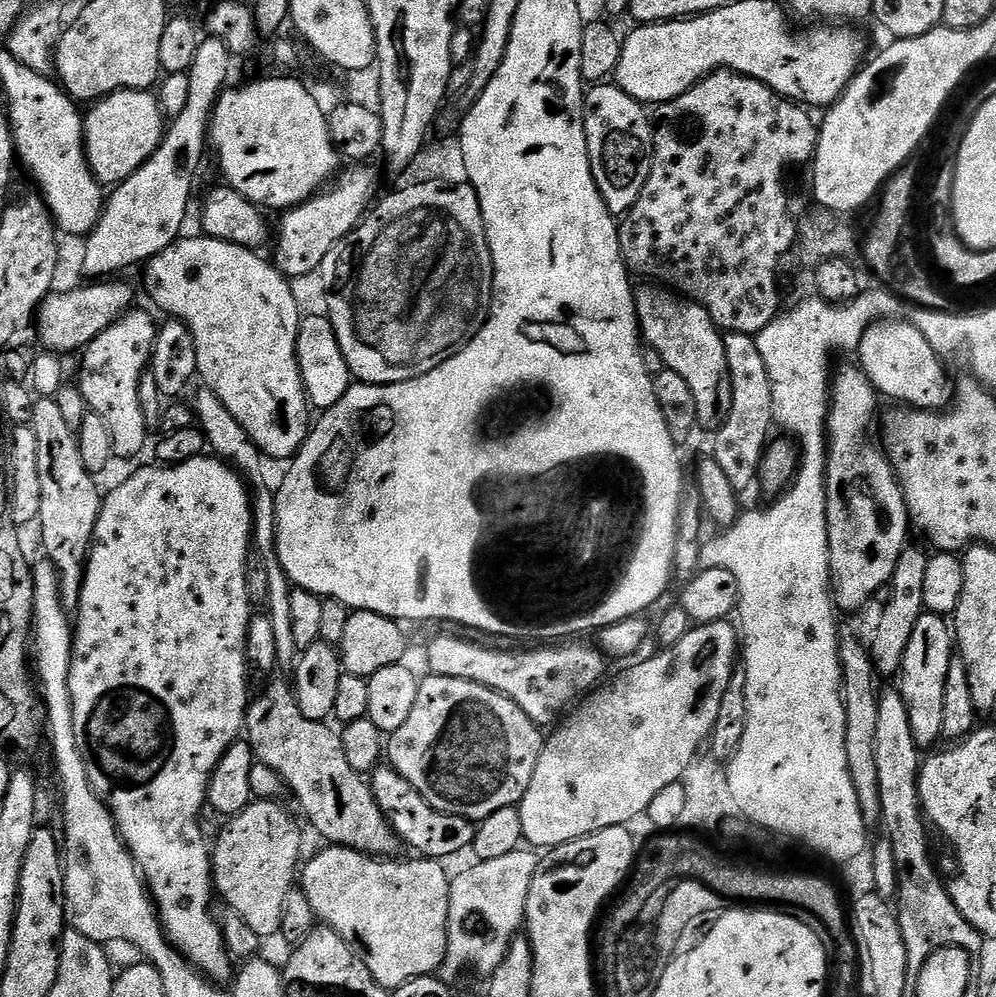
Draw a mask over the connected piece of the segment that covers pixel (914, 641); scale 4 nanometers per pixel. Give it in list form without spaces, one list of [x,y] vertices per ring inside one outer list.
[[[926,612],[915,624],[898,673],[898,691],[909,715],[910,734],[918,746],[941,743],[947,671],[953,659],[954,638],[947,621],[935,613]]]

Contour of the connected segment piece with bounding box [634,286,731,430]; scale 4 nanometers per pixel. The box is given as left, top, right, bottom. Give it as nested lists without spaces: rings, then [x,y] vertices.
[[[652,286],[637,287],[634,295],[636,316],[647,347],[655,353],[660,349],[660,340],[664,340],[664,353],[660,356],[668,356],[668,361],[663,367],[674,370],[674,374],[682,374],[686,386],[690,386],[690,394],[694,394],[696,424],[711,430],[719,429],[726,422],[731,405],[731,382],[721,329],[713,324],[710,314],[700,304],[681,298],[676,304],[668,304],[668,312],[660,312],[660,300],[652,296]]]

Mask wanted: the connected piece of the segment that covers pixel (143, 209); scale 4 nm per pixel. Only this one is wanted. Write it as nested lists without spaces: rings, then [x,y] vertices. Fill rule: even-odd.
[[[204,38],[197,43],[194,62],[188,67],[186,75],[189,78],[189,98],[186,106],[177,116],[171,117],[167,125],[164,141],[158,150],[130,178],[111,189],[112,197],[105,199],[102,204],[100,220],[89,232],[92,244],[88,244],[88,273],[94,278],[108,278],[111,272],[120,272],[123,268],[132,268],[135,264],[143,265],[152,260],[162,250],[181,239],[184,219],[188,216],[188,203],[192,200],[192,187],[196,184],[196,171],[204,160],[204,148],[209,147],[208,125],[212,122],[212,112],[220,93],[225,91],[229,83],[228,75],[232,72],[234,57],[232,51],[220,40]]]

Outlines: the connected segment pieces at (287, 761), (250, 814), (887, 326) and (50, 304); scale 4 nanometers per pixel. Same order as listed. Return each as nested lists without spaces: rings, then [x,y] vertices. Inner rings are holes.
[[[278,680],[272,683],[266,690],[267,694],[256,697],[249,703],[245,716],[245,737],[249,747],[253,749],[255,759],[264,765],[268,765],[283,780],[285,787],[292,790],[299,804],[304,807],[310,823],[316,827],[320,836],[325,836],[327,843],[342,848],[353,848],[355,852],[364,852],[373,858],[392,858],[402,848],[402,841],[396,835],[395,830],[383,816],[378,802],[372,794],[369,781],[361,773],[346,762],[343,737],[334,732],[323,721],[310,720],[302,714],[297,704],[293,687]]]
[[[253,799],[225,824],[210,848],[215,891],[236,911],[235,919],[244,927],[261,938],[275,937],[282,922],[282,901],[294,887],[302,864],[300,828],[275,799]]]
[[[881,318],[862,334],[858,349],[858,367],[881,397],[897,400],[897,405],[922,412],[938,412],[950,404],[950,384],[944,373],[942,358],[926,342],[923,334],[903,318]]]
[[[92,282],[94,284],[76,288],[70,293],[53,293],[40,303],[38,309],[38,324],[40,320],[40,340],[45,344],[47,351],[52,354],[65,354],[64,352],[76,352],[87,348],[90,341],[98,338],[102,330],[106,330],[119,320],[133,307],[132,288],[128,284],[108,284],[112,282]]]

